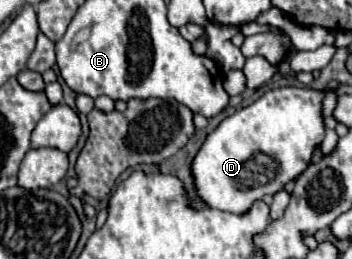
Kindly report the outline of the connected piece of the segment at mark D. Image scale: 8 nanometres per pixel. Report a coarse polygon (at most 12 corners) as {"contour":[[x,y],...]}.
{"contour":[[283,86],[227,116],[191,164],[241,214],[307,170],[323,90]]}

